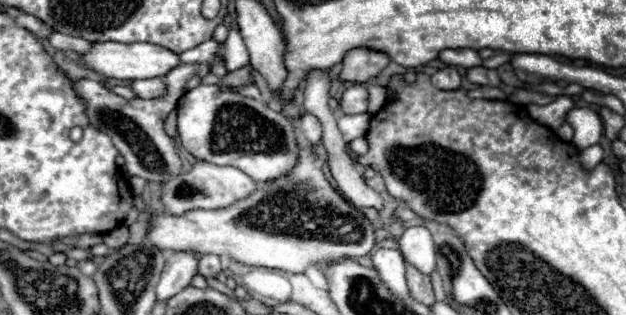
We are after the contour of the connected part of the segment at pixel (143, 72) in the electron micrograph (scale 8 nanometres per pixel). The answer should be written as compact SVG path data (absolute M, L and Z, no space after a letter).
M114 41L92 43L92 49L88 53L84 53L82 57L84 57L84 63L90 69L94 69L96 73L102 73L102 75L114 77L114 79L124 79L124 81L166 77L172 69L176 69L178 65L182 65L180 55L176 55L174 51L170 51L166 47L152 45L152 43L132 43L132 45L114 43Z

